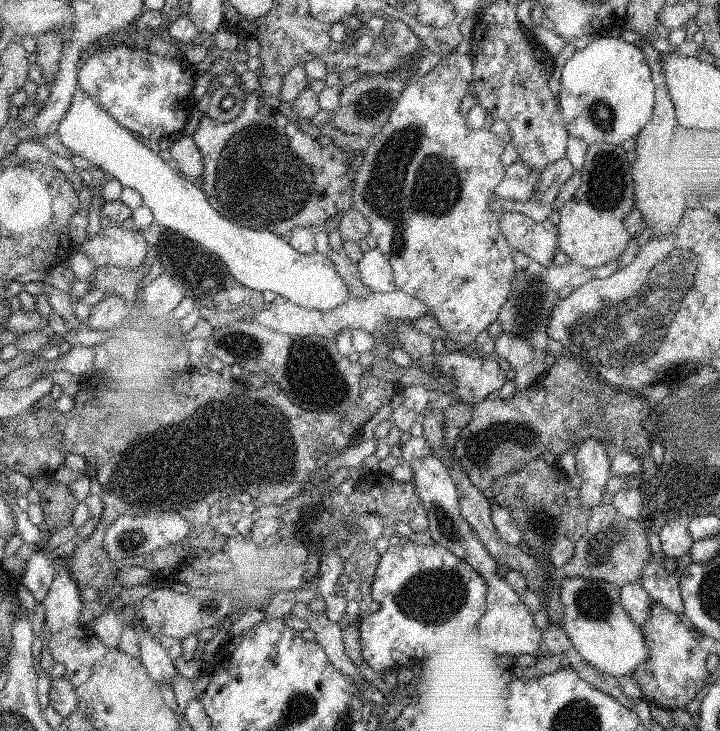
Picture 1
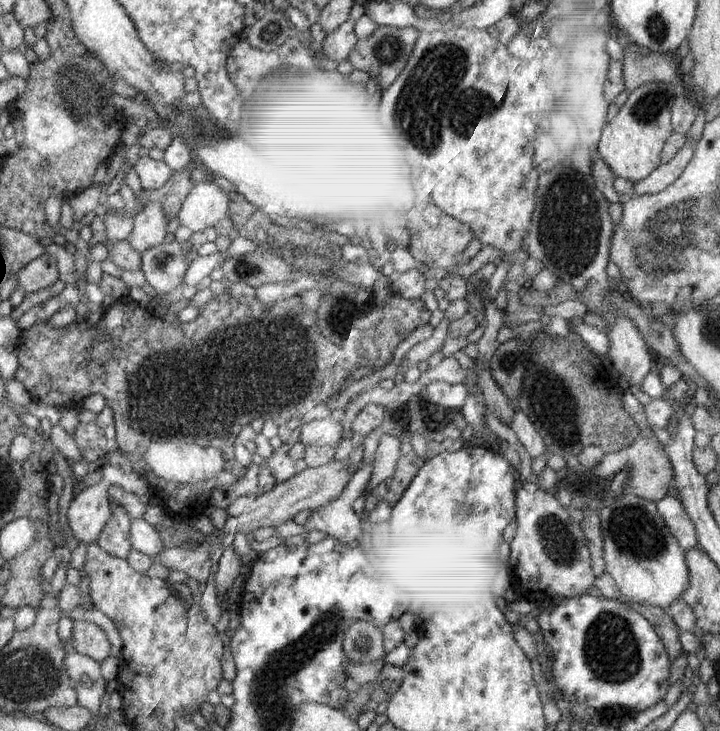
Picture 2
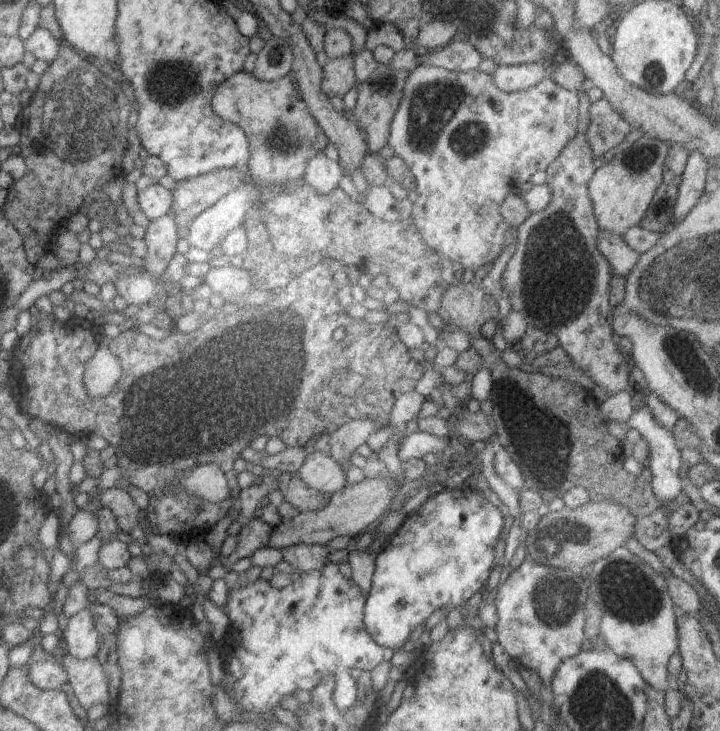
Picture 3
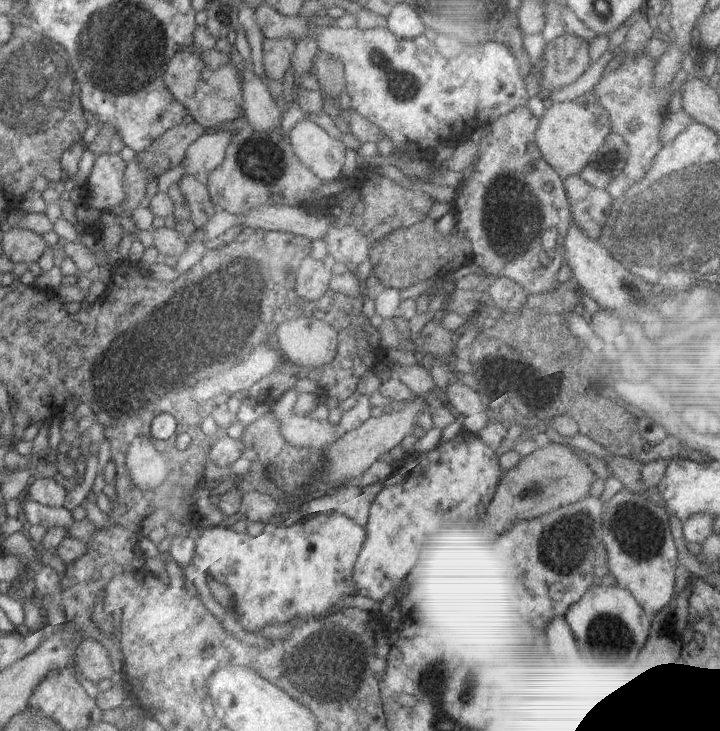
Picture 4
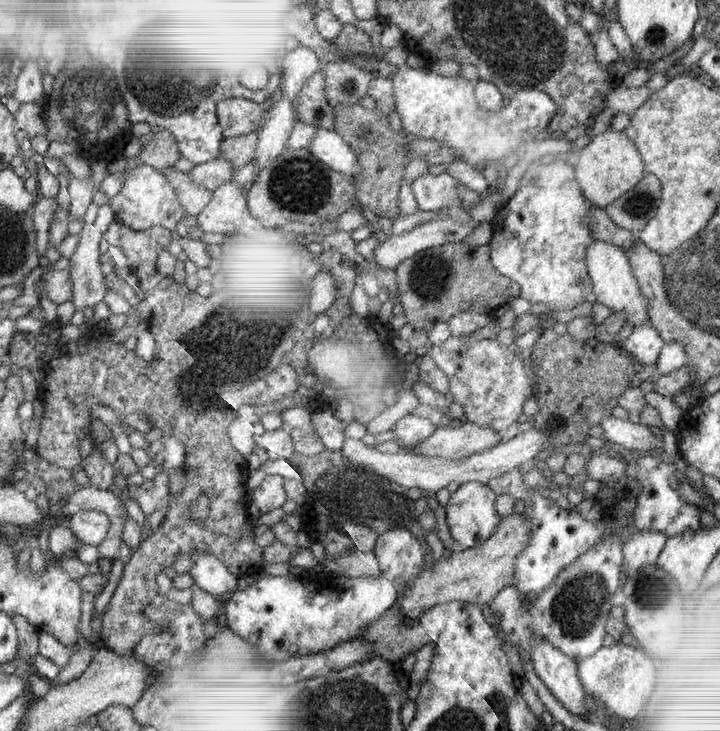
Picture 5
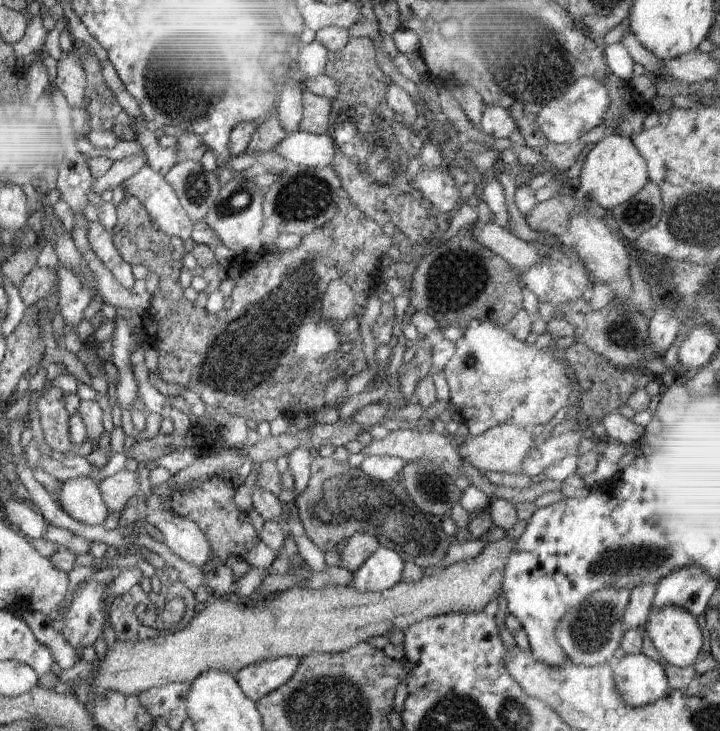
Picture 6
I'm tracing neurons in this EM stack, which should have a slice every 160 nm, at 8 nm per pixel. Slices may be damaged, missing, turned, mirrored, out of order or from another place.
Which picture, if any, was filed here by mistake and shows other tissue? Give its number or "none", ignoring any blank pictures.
none

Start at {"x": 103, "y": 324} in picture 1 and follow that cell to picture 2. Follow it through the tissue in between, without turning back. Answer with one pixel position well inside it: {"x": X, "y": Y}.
{"x": 150, "y": 230}

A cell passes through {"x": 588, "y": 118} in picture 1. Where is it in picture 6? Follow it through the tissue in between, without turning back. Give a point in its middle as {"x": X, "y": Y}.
{"x": 674, "y": 13}

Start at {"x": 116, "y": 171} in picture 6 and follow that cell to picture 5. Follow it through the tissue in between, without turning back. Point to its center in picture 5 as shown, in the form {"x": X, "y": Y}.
{"x": 89, "y": 286}

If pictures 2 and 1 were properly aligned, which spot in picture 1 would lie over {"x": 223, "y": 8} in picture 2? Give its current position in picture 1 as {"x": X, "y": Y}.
{"x": 191, "y": 77}

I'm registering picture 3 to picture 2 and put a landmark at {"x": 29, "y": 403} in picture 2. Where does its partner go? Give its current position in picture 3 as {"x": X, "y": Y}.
{"x": 24, "y": 427}

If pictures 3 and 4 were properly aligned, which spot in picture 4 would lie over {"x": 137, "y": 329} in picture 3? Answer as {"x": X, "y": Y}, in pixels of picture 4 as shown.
{"x": 95, "y": 301}

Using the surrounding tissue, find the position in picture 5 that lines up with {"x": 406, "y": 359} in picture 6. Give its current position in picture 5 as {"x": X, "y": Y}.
{"x": 398, "y": 347}

